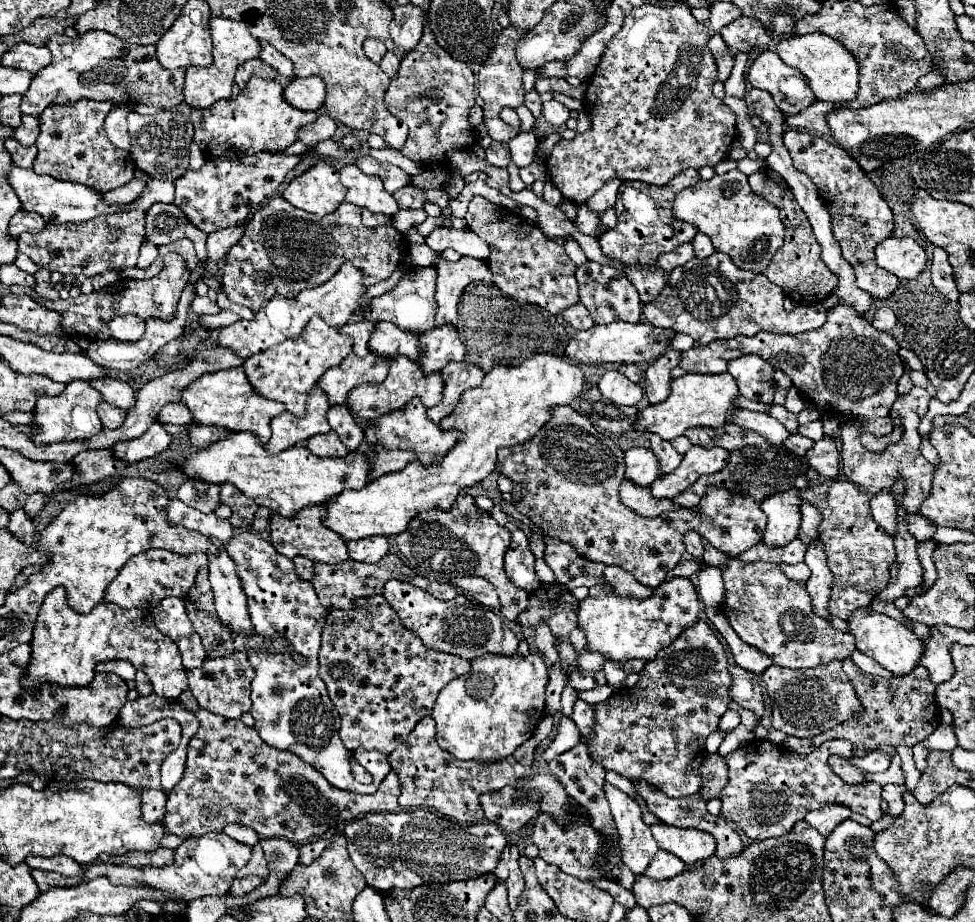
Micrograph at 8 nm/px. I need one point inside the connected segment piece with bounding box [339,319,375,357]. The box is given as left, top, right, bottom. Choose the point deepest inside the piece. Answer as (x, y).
(359, 332)

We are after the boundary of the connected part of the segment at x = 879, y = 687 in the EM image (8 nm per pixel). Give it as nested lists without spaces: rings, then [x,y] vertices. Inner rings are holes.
[[[851,659],[843,661],[843,669],[855,687],[859,701],[865,705],[865,713],[809,739],[789,736],[783,742],[787,749],[809,755],[829,739],[849,739],[857,749],[857,757],[865,757],[867,753],[875,751],[879,745],[913,747],[923,739],[927,739],[931,731],[935,731],[941,725],[941,709],[935,701],[935,685],[929,681],[929,673],[925,667],[915,667],[913,673],[897,679],[867,675]]]

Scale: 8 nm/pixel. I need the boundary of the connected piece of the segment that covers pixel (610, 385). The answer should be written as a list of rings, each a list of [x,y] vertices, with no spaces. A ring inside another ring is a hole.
[[[605,371],[603,377],[597,383],[603,397],[617,405],[637,405],[643,397],[641,385],[631,383],[627,377],[623,377],[619,371]]]

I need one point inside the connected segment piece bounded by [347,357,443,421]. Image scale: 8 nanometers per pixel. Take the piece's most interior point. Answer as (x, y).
(404, 381)

